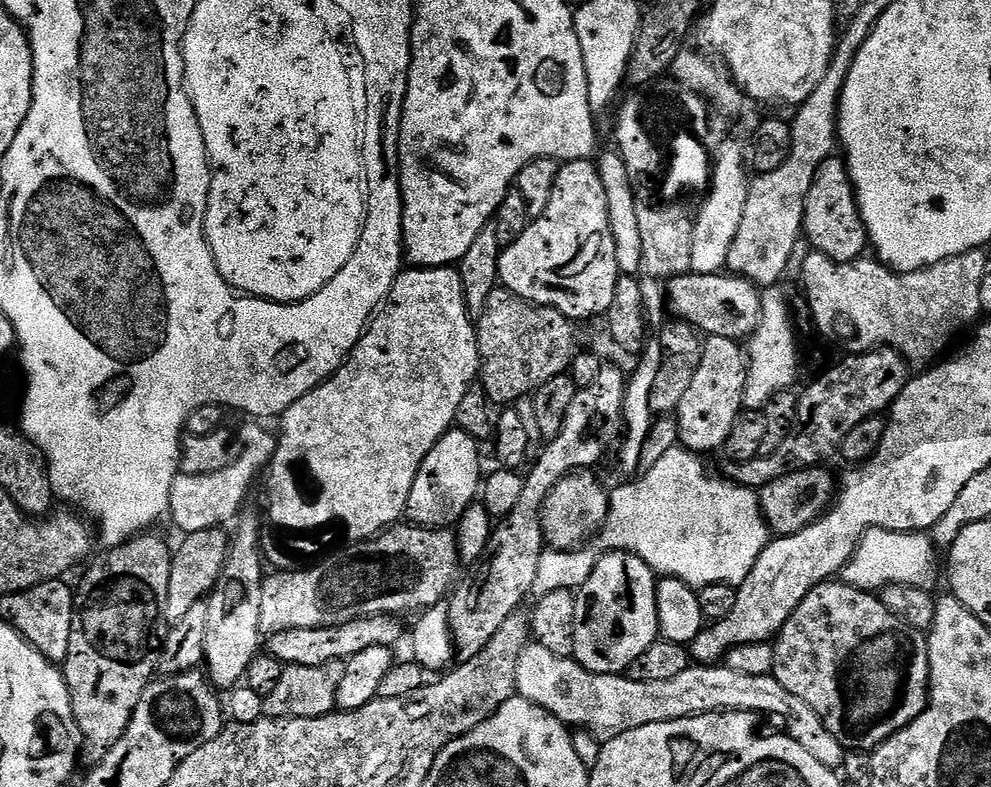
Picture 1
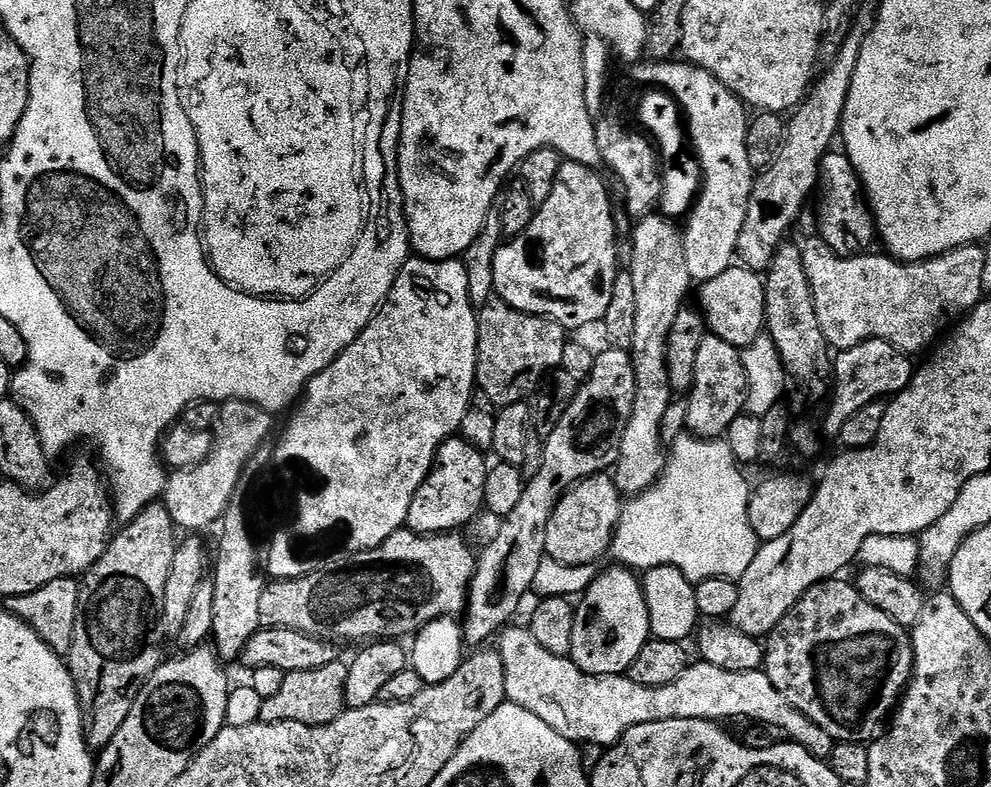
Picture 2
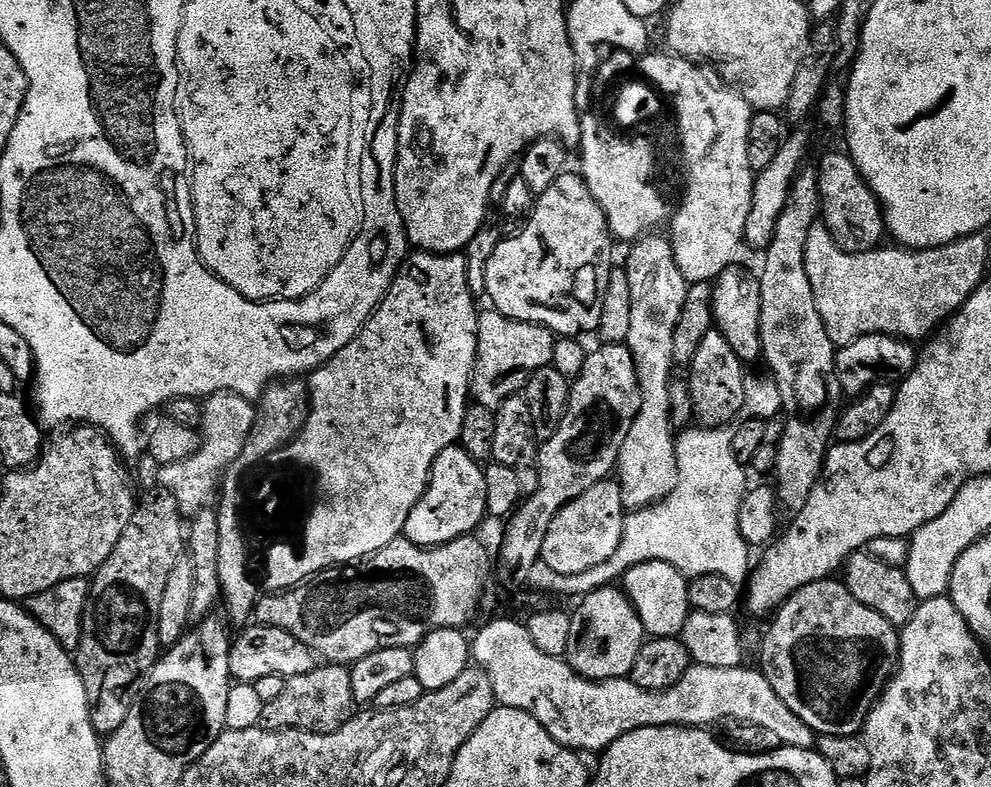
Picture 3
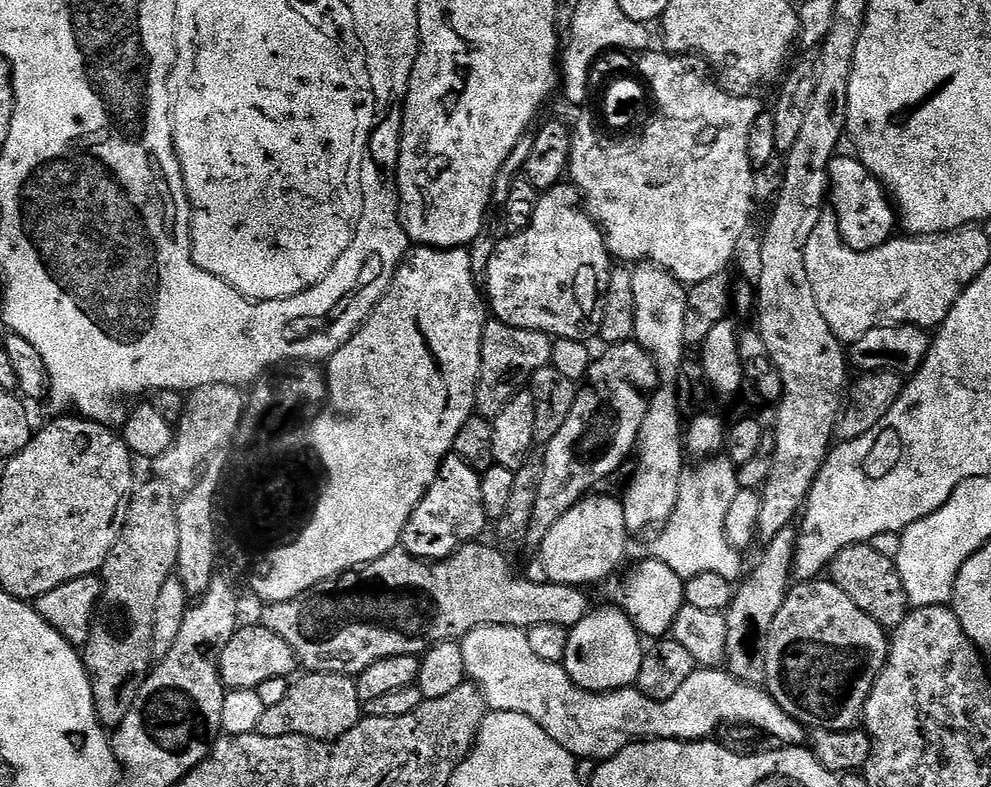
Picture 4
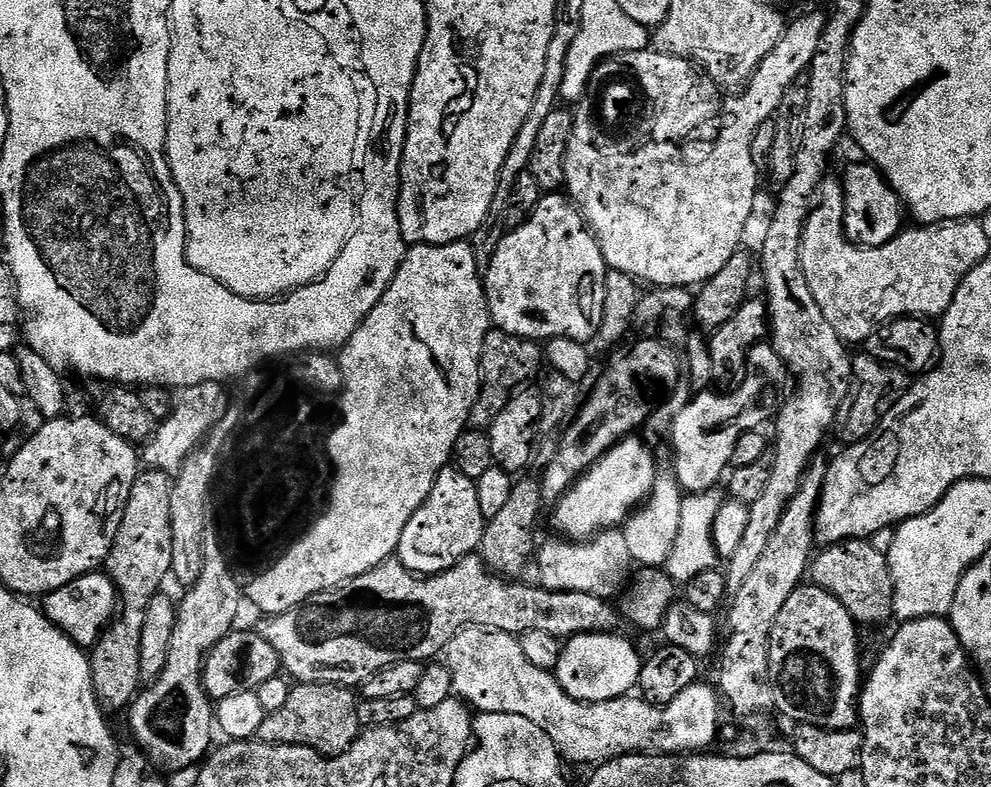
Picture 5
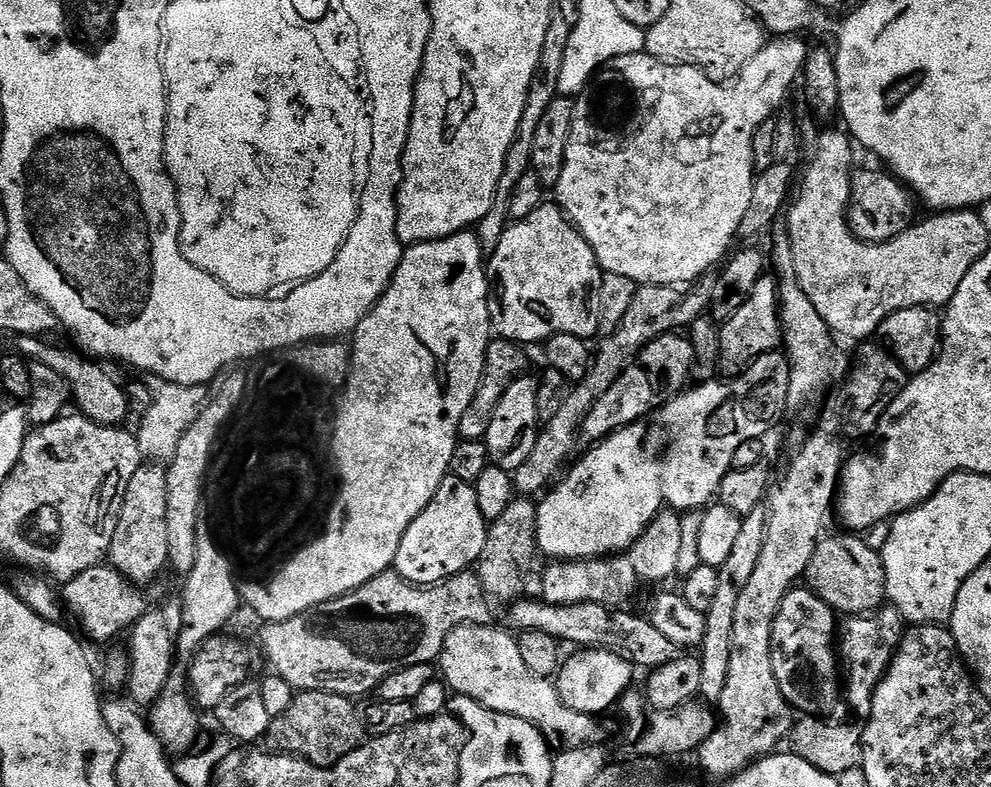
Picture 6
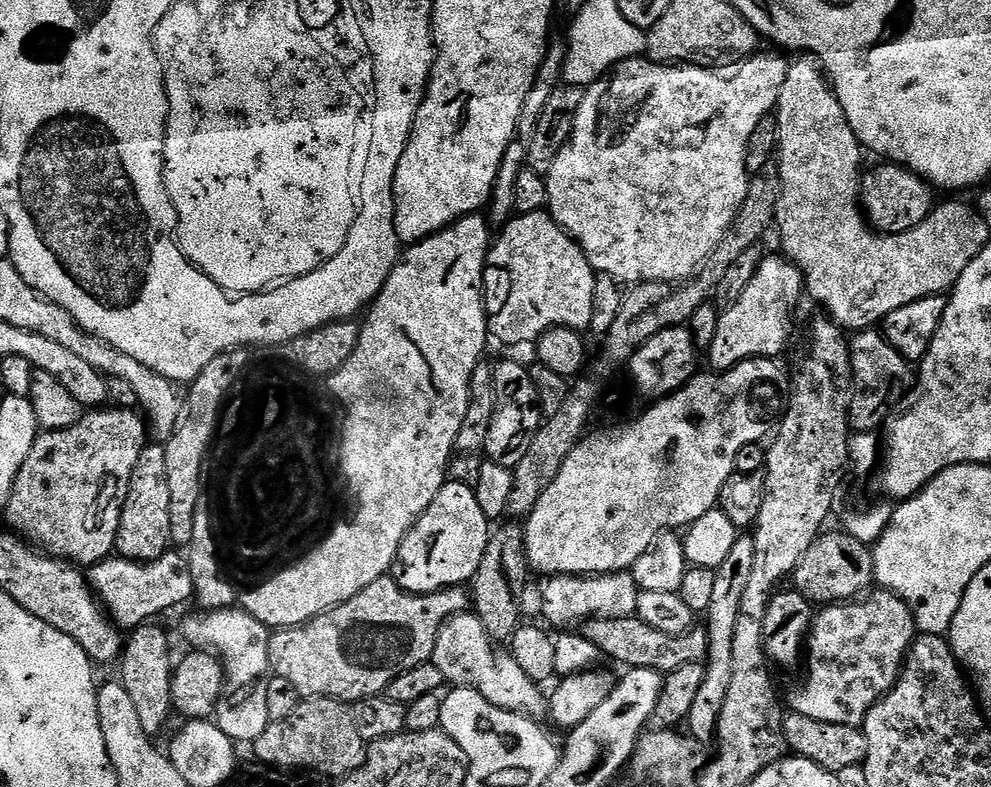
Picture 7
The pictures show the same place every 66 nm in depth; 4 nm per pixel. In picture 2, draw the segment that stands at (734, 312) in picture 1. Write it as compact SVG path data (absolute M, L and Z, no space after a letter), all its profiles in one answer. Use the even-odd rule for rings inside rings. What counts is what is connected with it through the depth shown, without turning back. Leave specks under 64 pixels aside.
M733 266L727 268L718 278L710 278L699 285L699 311L704 317L707 331L711 335L722 338L722 342L730 342L738 350L749 349L753 342L765 331L764 297L765 277L755 268Z

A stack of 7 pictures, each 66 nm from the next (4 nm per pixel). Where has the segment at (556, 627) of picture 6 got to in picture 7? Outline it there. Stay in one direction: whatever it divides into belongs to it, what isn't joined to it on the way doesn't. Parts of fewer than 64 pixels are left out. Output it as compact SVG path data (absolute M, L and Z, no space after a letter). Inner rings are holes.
M596 616L585 620L582 624L582 635L589 639L605 657L624 664L625 669L645 668L661 674L678 670L678 666L699 664L708 655L708 629L704 626L694 626L688 632L675 636L662 634L662 630L654 630L654 626L646 626L640 617L606 618ZM584 628L584 629L583 629Z

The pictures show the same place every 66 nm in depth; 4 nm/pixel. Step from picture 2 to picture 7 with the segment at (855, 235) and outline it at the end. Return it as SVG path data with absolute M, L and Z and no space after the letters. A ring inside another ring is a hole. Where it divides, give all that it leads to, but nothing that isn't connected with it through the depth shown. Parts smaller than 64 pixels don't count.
M880 162L877 168L863 173L860 178L860 207L864 219L877 233L897 236L906 230L914 230L931 214L934 207L932 200L934 188L929 181L914 174L903 164Z

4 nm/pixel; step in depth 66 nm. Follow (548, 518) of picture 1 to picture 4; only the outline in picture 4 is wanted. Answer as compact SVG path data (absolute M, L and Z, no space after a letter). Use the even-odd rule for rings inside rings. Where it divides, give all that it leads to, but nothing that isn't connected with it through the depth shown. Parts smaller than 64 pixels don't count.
M590 494L577 502L569 512L562 514L562 518L558 518L558 522L554 522L554 526L550 526L550 534L542 538L538 558L551 583L589 586L600 584L612 575L615 577L621 571L620 563L630 539L624 507L617 497L600 494Z

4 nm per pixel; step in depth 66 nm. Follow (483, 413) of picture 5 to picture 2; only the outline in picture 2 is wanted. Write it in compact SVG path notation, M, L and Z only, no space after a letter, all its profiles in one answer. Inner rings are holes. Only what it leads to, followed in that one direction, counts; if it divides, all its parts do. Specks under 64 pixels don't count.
M499 298L489 300L478 312L476 383L479 391L484 392L497 409L525 403L545 377L563 365L564 336L566 329L558 322L514 310Z

